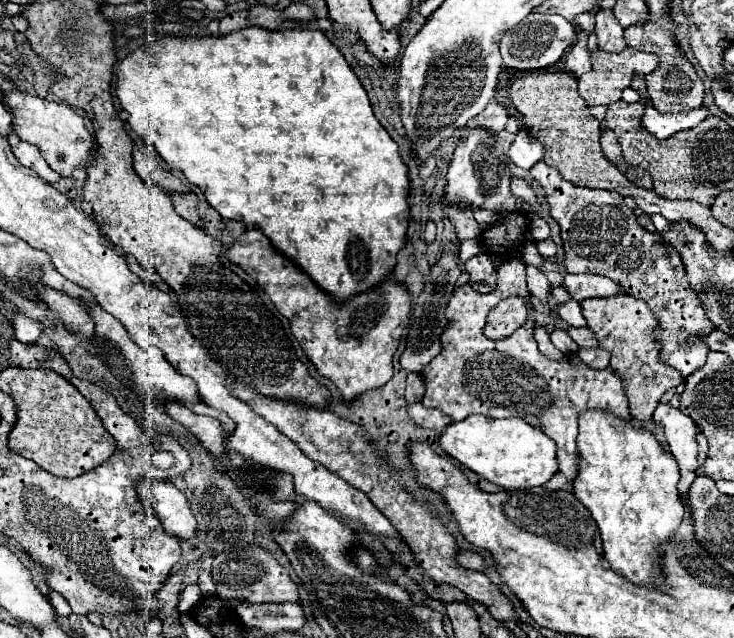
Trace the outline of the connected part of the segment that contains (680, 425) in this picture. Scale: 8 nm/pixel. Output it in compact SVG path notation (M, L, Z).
M659 403L655 413L653 413L653 421L657 425L663 427L669 449L673 453L673 457L679 463L681 469L681 481L679 481L679 489L681 495L687 495L689 485L693 483L693 479L697 477L697 435L699 435L699 427L695 425L695 421L691 417L687 417L685 413L681 413L681 409L675 409L671 405L663 405Z

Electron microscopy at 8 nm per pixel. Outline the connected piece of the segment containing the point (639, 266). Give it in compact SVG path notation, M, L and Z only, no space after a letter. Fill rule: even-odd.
M543 161L531 167L531 177L535 177L545 187L551 215L561 225L567 271L591 271L595 275L609 277L619 283L629 295L643 299L659 319L655 337L661 345L661 361L671 365L685 377L701 369L709 349L705 345L687 345L687 337L691 333L705 335L713 329L713 325L705 317L697 291L693 291L693 287L689 285L679 253L663 241L661 233L645 231L637 223L633 209L625 207L625 201L619 193L575 187L565 181L557 169L545 165Z

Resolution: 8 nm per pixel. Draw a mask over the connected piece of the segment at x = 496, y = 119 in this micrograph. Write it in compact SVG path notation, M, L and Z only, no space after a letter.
M491 101L491 103L485 107L485 111L481 111L481 113L475 117L475 125L477 125L477 127L485 127L485 129L489 129L494 135L505 129L507 121L509 121L507 109L505 109L503 105L495 103L495 101Z

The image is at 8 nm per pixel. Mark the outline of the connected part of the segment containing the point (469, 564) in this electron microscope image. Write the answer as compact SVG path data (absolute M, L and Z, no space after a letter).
M459 551L457 561L459 561L465 569L473 569L473 571L485 571L485 569L487 569L485 557L479 555L479 553L475 553L475 551Z

